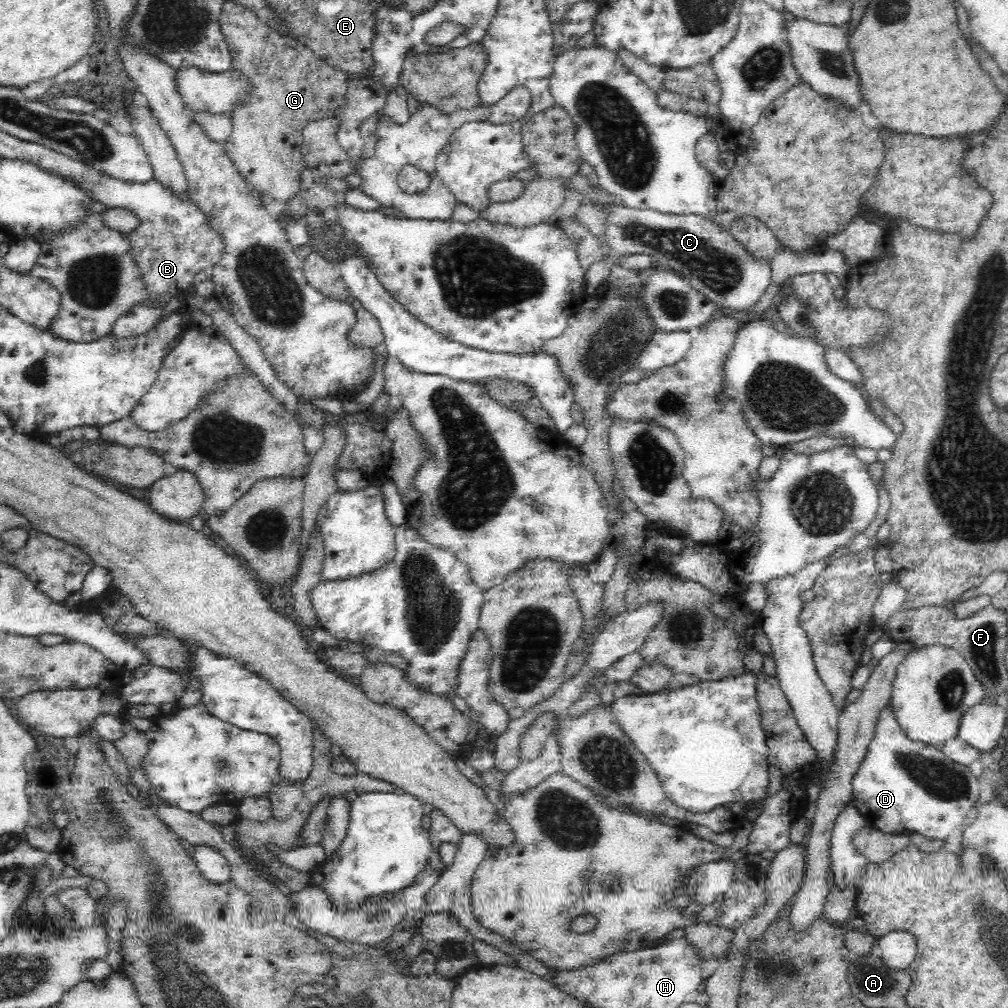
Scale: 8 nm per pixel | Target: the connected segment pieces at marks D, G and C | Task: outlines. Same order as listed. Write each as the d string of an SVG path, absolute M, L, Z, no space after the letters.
M890 702L881 710L877 721L874 739L870 742L867 754L852 778L852 801L866 823L883 833L893 835L924 835L928 839L944 840L953 830L962 825L968 811L978 802L980 786L967 766L948 759L940 748L915 742L900 728L899 722L893 716Z
M226 1L226 4L224 4L220 15L220 26L221 33L224 35L224 38L230 47L232 55L231 68L241 72L241 75L245 76L249 80L250 84L253 84L253 93L251 94L249 101L244 103L241 107L234 109L231 114L233 129L230 138L224 142L224 149L227 152L229 159L239 170L241 176L247 181L247 184L256 192L256 194L260 195L262 198L268 197L274 200L280 200L283 203L292 203L292 199L300 196L301 191L300 170L302 169L302 153L300 153L300 148L303 142L303 128L310 121L317 121L326 117L334 116L335 110L338 107L341 107L343 102L347 99L350 76L325 62L325 60L320 58L320 56L314 54L313 50L310 50L307 46L299 43L296 39L280 35L278 31L272 29L272 27L268 27L268 25L260 21L257 14L246 9L246 7L237 4L236 2Z
M606 206L604 212L608 215L606 237L608 253L602 261L594 262L584 274L584 292L586 295L597 297L598 290L604 280L610 278L616 261L625 255L644 254L651 257L654 265L666 266L676 270L682 279L686 279L696 290L705 294L717 306L728 307L732 312L744 315L762 298L771 283L771 266L768 262L759 262L753 258L744 246L737 242L728 231L721 230L716 223L703 216L668 215L654 210L636 210L626 206Z

